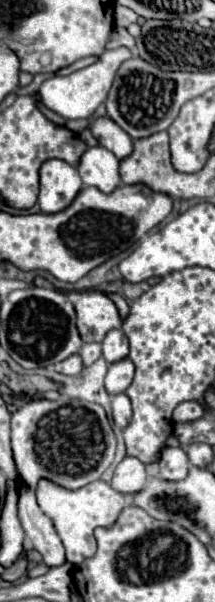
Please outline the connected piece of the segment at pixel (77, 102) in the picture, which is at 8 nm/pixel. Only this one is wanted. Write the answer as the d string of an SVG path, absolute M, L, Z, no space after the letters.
M115 48L115 50L105 50L101 54L101 60L97 64L91 64L83 70L77 70L69 76L53 76L53 78L47 78L41 88L39 88L39 96L41 96L41 102L61 114L63 118L67 120L79 120L79 118L91 118L93 112L97 110L99 104L105 102L107 94L109 94L109 88L113 84L113 78L115 78L115 72L117 68L121 66L123 60L131 58L131 52L127 48Z

